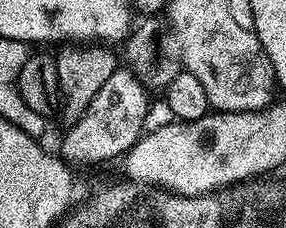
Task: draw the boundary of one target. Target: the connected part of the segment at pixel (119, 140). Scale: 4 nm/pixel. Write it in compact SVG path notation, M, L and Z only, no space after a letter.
M120 67L96 91L96 99L77 118L78 121L66 133L60 156L71 166L98 165L110 161L121 153L129 154L144 135L146 116L150 113L150 97L145 85L136 79L132 70Z

